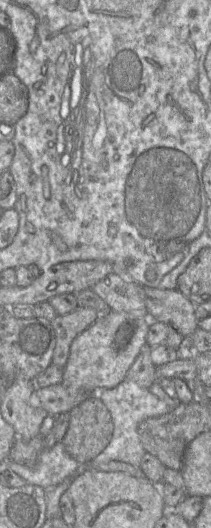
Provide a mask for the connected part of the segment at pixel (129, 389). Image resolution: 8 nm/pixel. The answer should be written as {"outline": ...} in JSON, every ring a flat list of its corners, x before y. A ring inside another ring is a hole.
{"outline":[[125,379,114,388,99,390,98,397,111,414,114,432,108,446,89,464,121,461,139,467,141,459,146,453,138,435,139,424,147,418,167,414,174,408,168,406,164,401,151,393,149,389,141,387,128,379]]}

